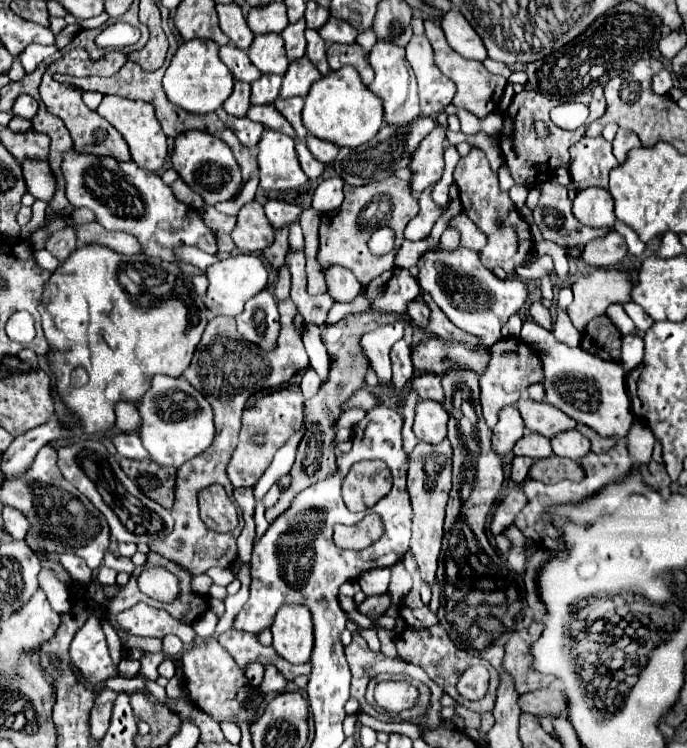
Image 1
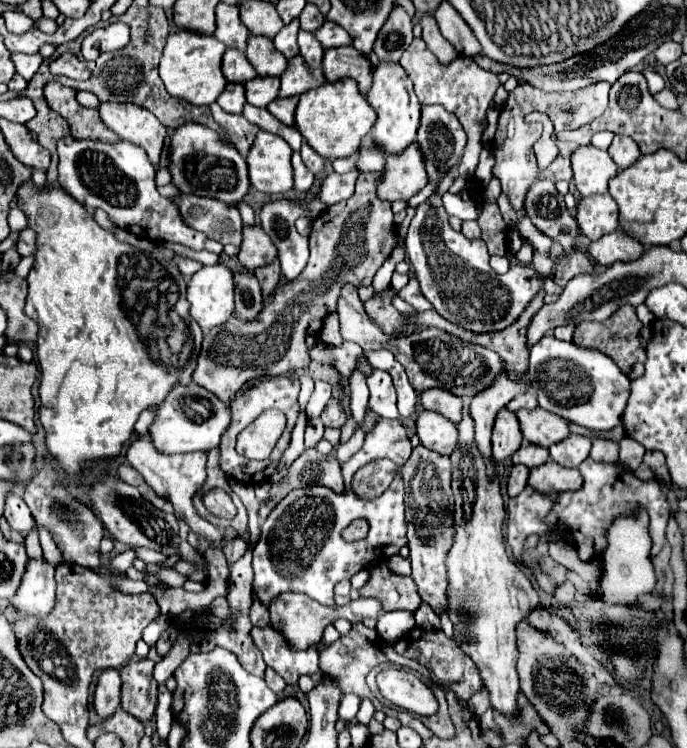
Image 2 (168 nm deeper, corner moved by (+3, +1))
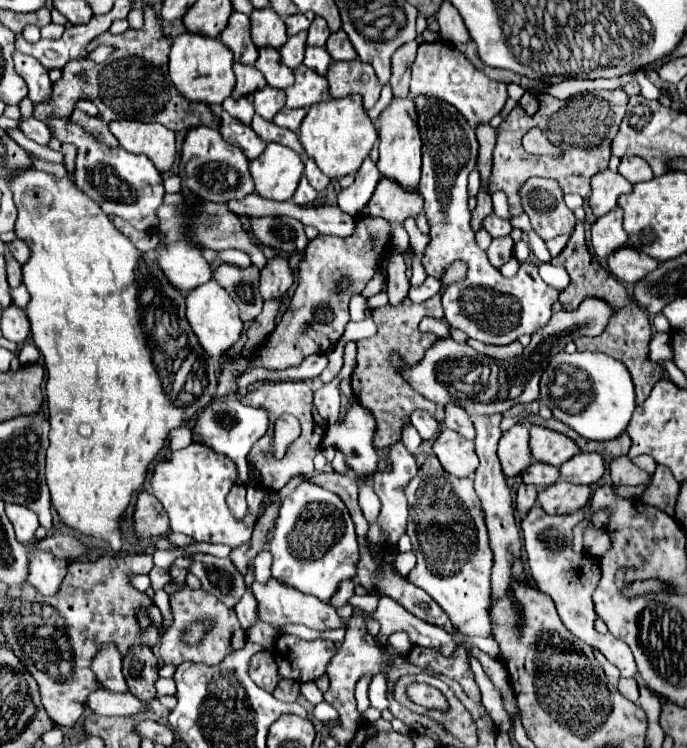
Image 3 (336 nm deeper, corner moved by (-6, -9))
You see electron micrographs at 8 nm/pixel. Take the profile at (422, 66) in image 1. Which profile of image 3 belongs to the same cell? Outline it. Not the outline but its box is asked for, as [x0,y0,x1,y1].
[411,40,507,128]

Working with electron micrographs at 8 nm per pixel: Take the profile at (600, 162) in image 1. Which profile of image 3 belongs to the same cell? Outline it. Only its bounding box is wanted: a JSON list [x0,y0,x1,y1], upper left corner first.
[589,170,631,218]

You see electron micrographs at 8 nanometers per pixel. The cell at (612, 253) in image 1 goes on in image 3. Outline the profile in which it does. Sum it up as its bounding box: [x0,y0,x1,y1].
[607,246,659,286]

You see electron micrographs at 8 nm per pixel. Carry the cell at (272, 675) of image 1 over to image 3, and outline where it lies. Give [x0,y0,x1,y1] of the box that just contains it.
[273,680,299,702]

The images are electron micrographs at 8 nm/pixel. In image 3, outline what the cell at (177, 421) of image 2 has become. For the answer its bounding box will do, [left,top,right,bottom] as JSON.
[195,398,269,485]

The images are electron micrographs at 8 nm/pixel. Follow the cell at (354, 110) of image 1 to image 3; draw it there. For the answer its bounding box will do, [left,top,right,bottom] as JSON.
[299,94,377,178]

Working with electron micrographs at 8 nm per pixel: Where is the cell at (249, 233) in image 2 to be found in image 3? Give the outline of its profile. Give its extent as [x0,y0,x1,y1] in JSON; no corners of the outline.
[261,256,295,300]

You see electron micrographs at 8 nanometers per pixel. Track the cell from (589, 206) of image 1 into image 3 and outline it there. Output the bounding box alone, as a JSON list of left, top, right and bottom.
[591,206,627,258]

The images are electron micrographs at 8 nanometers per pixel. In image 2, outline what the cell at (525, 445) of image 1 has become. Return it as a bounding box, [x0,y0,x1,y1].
[512,444,548,468]

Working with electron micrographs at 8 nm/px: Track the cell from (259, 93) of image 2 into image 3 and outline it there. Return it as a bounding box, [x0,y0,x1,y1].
[253,86,285,120]

